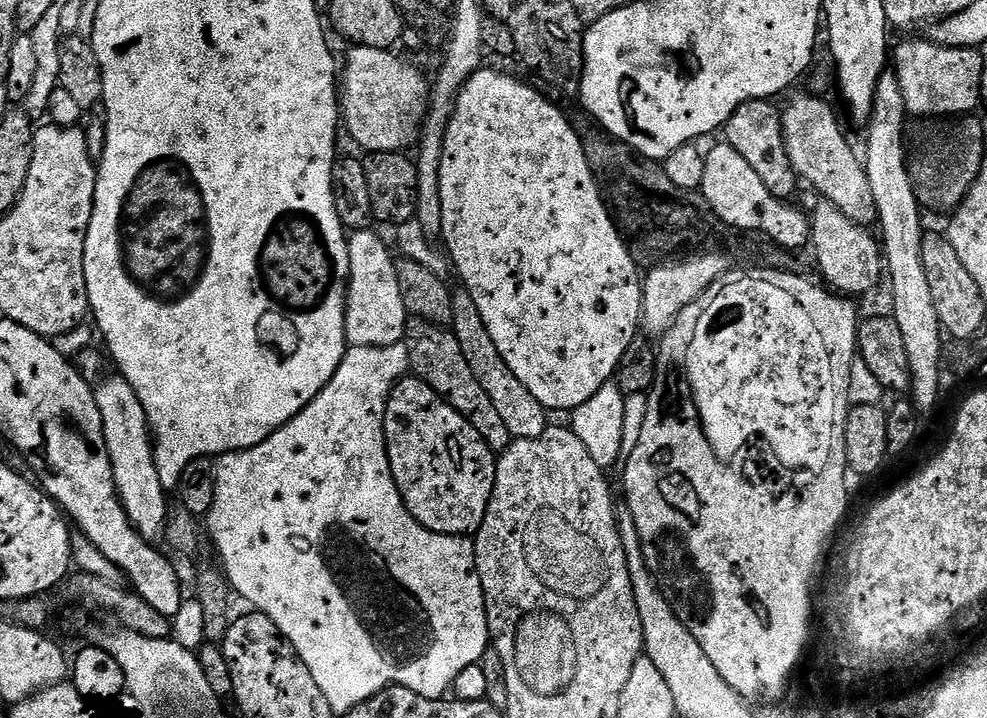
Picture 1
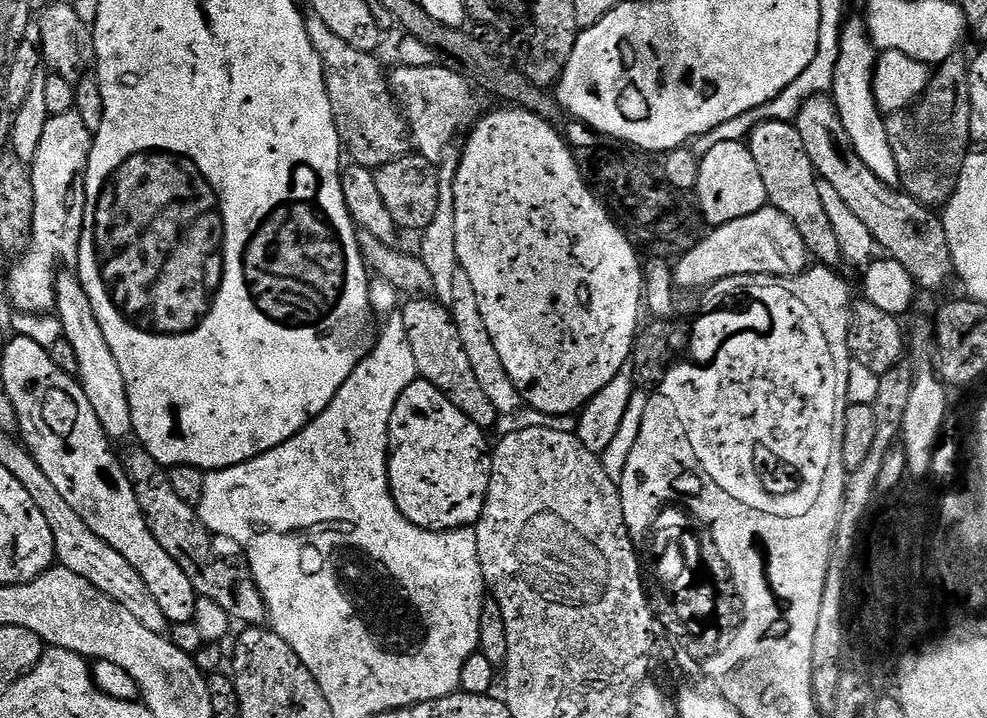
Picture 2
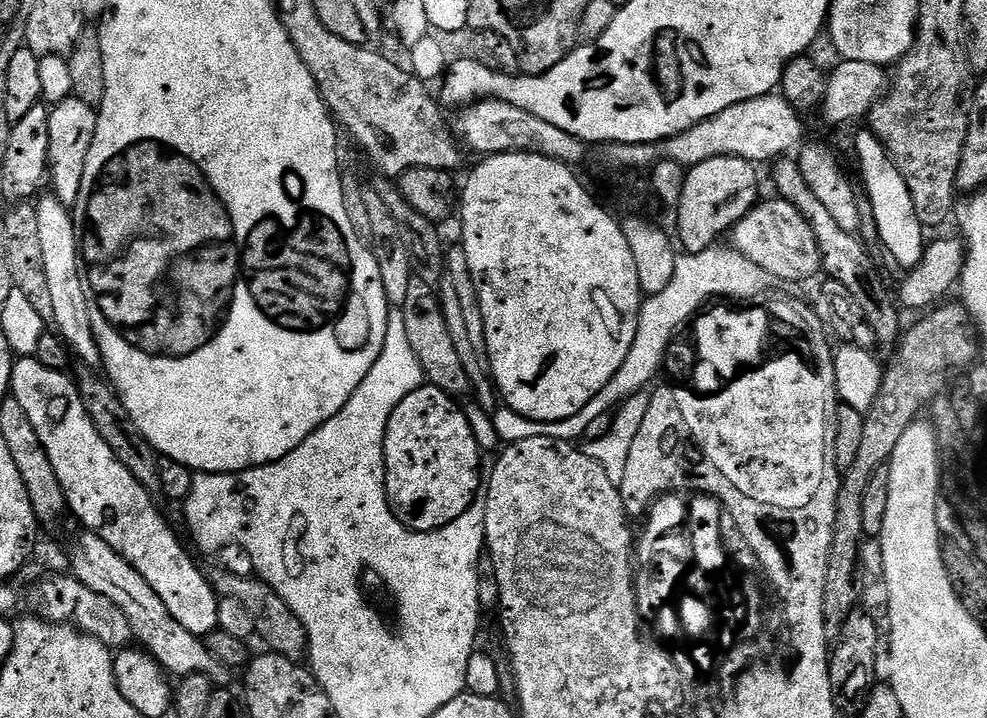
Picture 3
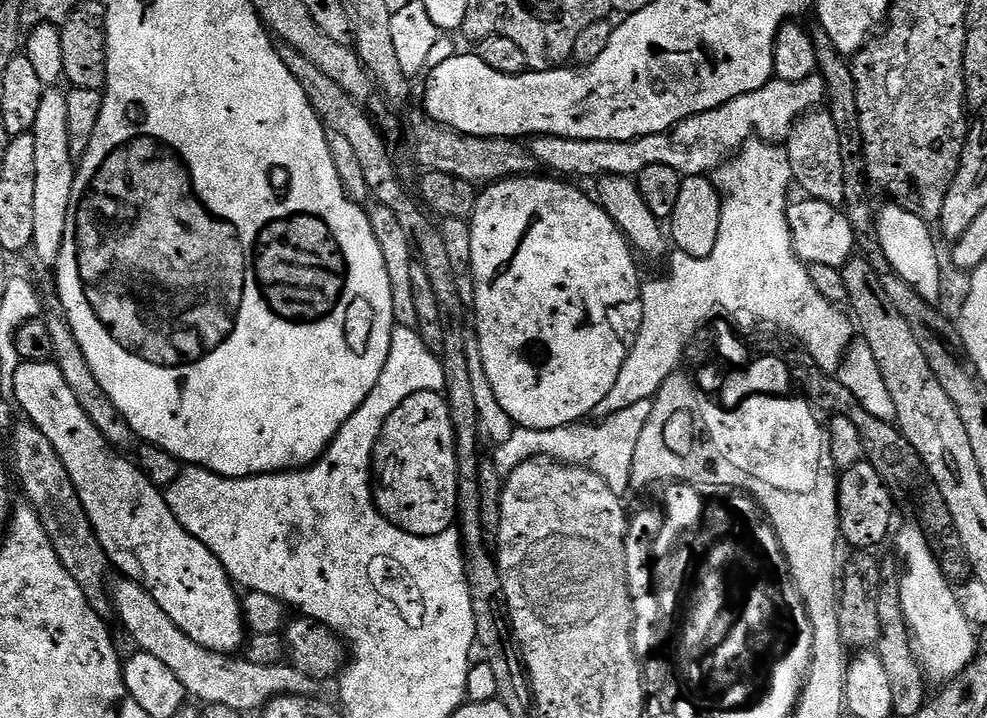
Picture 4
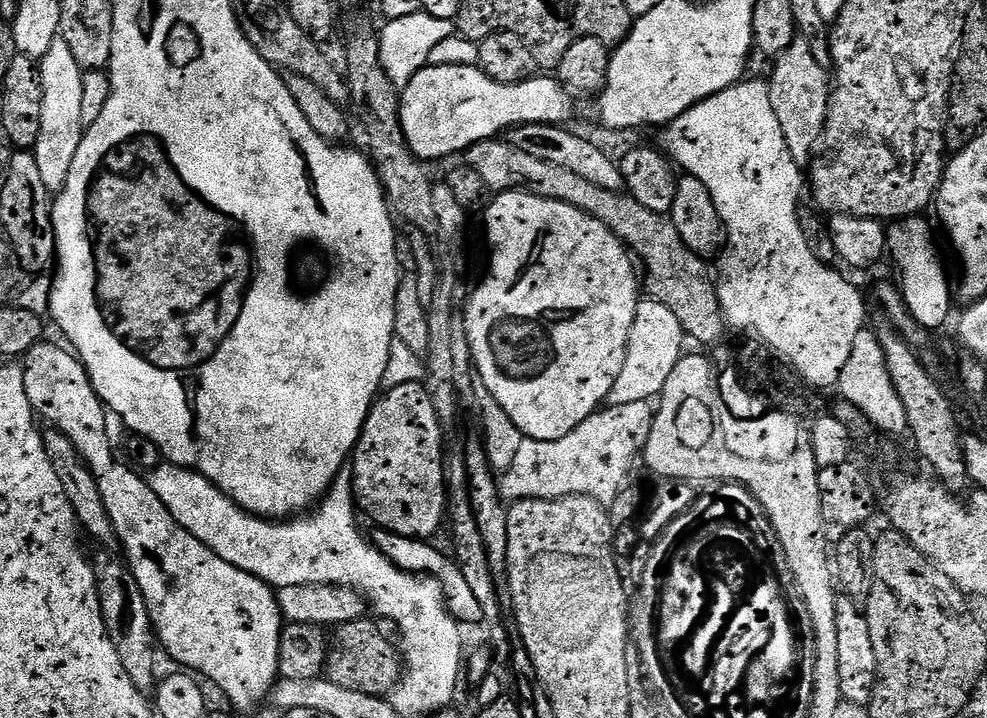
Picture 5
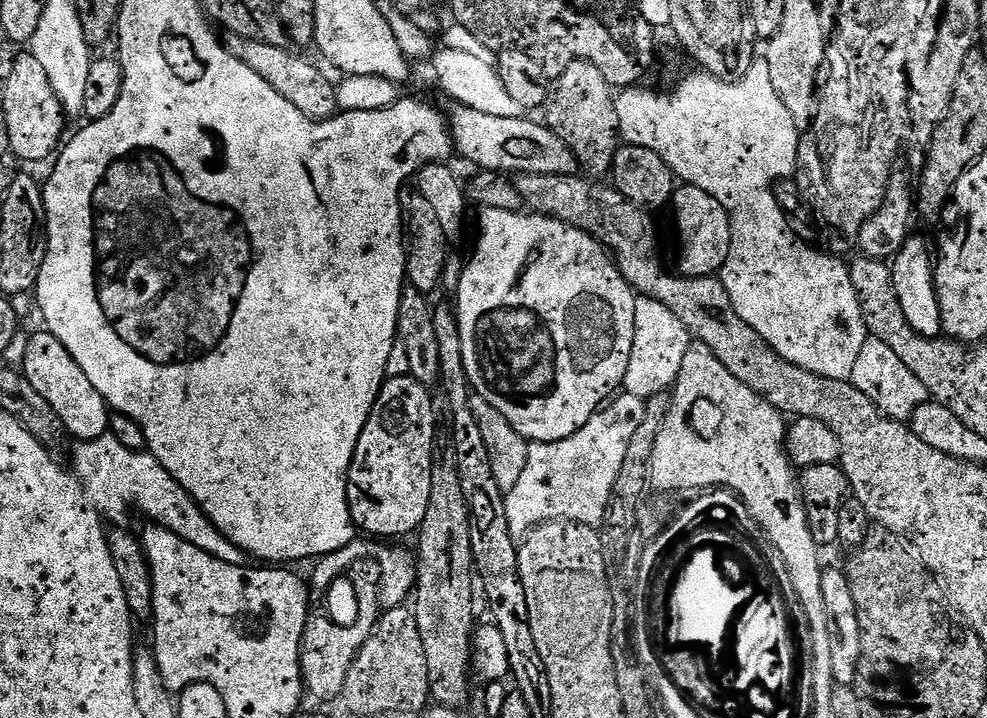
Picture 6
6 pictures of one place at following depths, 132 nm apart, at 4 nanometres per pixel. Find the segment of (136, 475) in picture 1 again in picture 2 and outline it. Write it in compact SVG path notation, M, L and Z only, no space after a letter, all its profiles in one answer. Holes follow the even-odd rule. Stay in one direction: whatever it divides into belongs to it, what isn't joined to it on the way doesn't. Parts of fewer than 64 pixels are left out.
M75 271L66 272L56 282L54 312L62 322L63 340L70 342L70 346L74 346L74 354L78 354L80 363L78 379L82 390L90 406L94 406L94 414L98 414L98 422L102 422L104 433L107 434L109 440L119 442L133 435L130 398L126 394L126 382L122 379L122 370L118 370L118 362L114 359L110 345L106 343L106 334L102 334L102 326L98 326L98 314L94 314L94 306L90 306L90 298L80 285L79 275Z

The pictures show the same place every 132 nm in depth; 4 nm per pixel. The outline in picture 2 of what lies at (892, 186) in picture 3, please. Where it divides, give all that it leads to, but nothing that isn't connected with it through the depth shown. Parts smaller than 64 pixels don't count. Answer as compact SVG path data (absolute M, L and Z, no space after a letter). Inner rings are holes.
M863 19L844 21L844 42L836 67L836 86L834 99L838 114L844 119L846 134L850 134L850 142L854 142L854 150L858 150L858 158L882 178L882 182L899 185L898 162L894 162L894 150L890 150L890 134L885 113L881 112L874 98L874 82L872 71L876 69L878 50L872 45L872 37L868 34L867 23Z

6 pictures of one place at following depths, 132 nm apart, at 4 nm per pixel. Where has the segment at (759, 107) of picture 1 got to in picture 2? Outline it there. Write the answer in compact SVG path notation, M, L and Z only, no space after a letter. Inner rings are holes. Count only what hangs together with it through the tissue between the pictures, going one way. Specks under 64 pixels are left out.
M777 120L757 124L751 131L752 137L747 137L746 143L758 166L758 174L762 174L762 186L766 186L768 204L794 222L798 234L802 234L802 242L808 247L809 257L817 265L835 269L836 260L843 261L845 254L840 249L830 214L826 214L826 206L822 206L822 194L818 194L821 181L814 170L814 162L810 162L810 154L806 154L802 134L798 134L795 123Z

